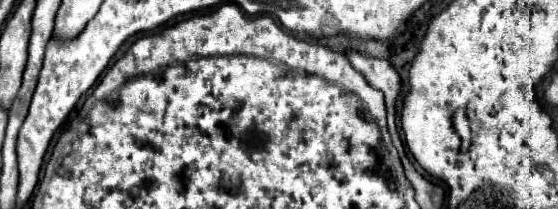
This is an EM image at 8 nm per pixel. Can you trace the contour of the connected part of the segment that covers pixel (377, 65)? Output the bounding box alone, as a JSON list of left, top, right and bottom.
[345,53,412,163]

